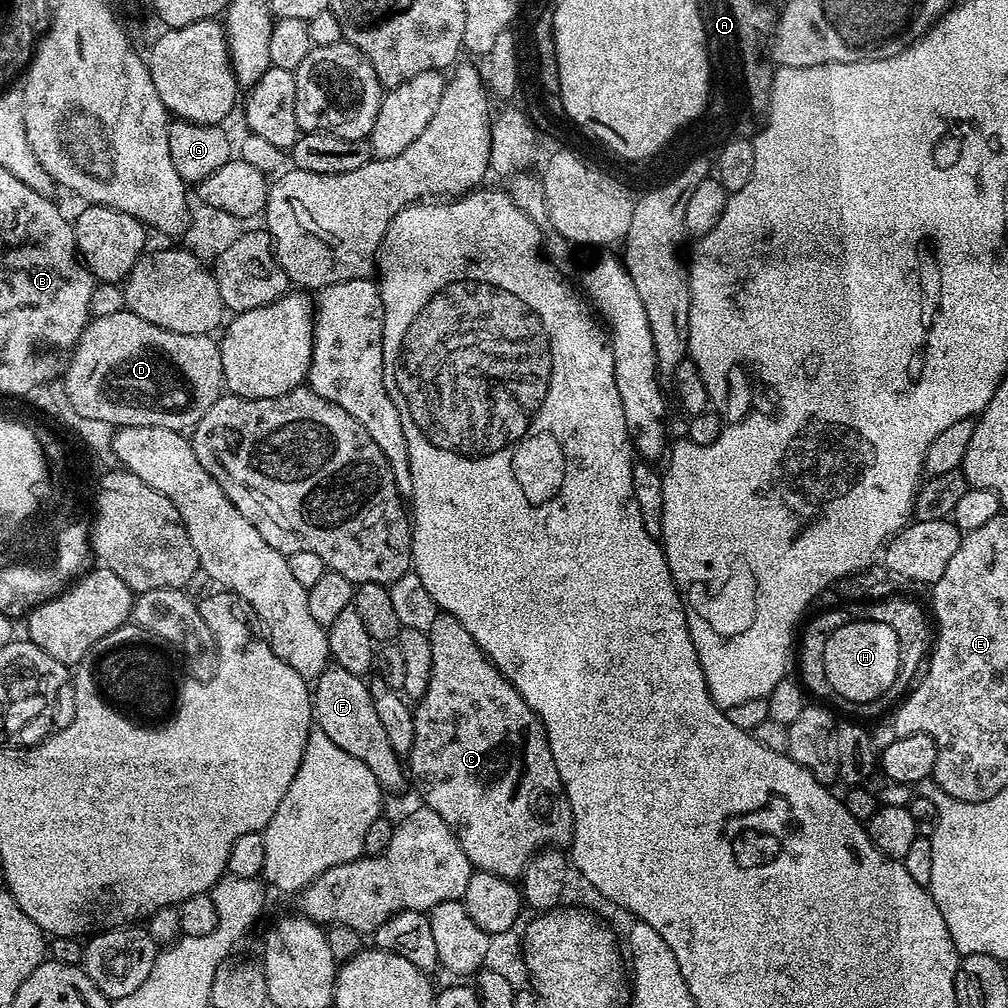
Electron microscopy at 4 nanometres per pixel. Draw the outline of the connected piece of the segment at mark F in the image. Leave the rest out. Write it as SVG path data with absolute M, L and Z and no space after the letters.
M329 666L322 675L316 677L311 693L315 727L320 728L322 734L332 739L341 750L346 750L346 754L354 754L354 758L358 758L358 762L362 762L362 766L374 774L381 793L400 792L410 784L402 757L396 753L394 746L390 746L386 729L374 711L370 690L361 677Z

